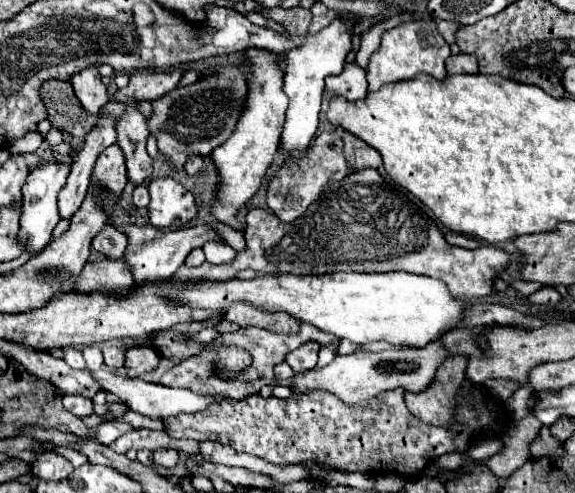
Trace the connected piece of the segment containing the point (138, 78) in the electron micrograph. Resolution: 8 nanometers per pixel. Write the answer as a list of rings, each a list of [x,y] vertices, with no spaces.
[[[138,70],[130,76],[130,82],[126,88],[120,88],[112,94],[112,102],[154,102],[162,98],[166,92],[174,90],[178,86],[182,72],[144,72]]]

